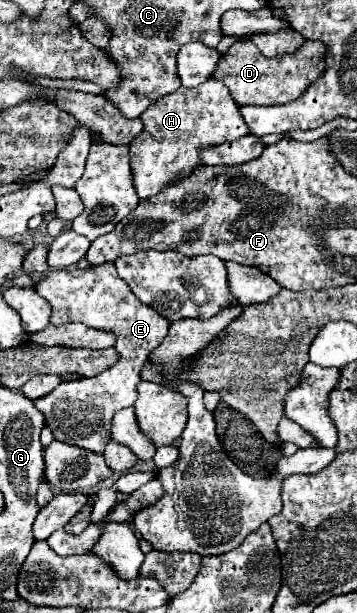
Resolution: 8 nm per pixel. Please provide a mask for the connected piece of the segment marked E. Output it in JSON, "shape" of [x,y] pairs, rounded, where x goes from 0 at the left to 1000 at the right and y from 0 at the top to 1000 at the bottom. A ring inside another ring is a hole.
{"shape":[[[314,427],[241,440],[157,440],[106,460],[106,480],[146,499],[140,525],[174,532],[185,525],[235,525],[263,535],[325,545],[325,568],[336,568],[336,587],[314,600],[258,617],[224,617],[174,623],[134,646],[95,653],[101,666],[129,682],[129,695],[146,698],[157,718],[207,724],[258,737],[291,737],[291,724],[308,718],[308,685],[325,669],[375,662],[381,626],[392,623],[392,604],[415,577],[454,558],[471,542],[471,522],[437,512],[426,502],[392,496],[359,463],[325,447]]]}

